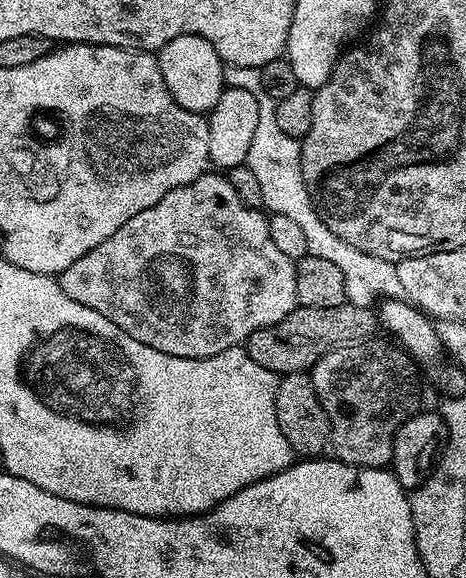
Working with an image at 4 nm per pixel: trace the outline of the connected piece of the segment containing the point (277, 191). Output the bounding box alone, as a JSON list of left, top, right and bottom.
[225,67,402,308]

